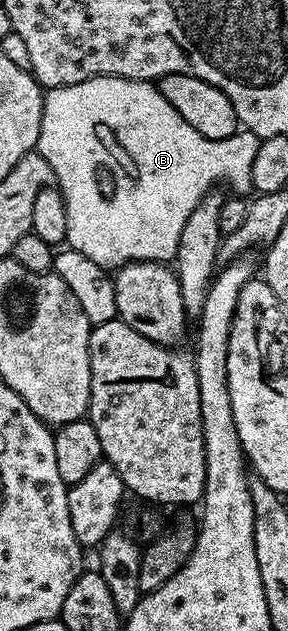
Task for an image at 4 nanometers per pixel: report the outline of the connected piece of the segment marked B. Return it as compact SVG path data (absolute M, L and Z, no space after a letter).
M99 76L91 80L83 80L79 84L54 86L46 89L44 95L43 120L41 121L41 131L36 149L43 156L43 160L47 160L47 164L51 164L55 186L65 197L68 245L99 266L120 268L127 262L172 263L177 257L179 236L183 232L183 224L187 224L187 216L191 216L191 212L195 212L195 208L201 203L205 194L221 184L217 182L226 178L237 189L234 190L237 192L241 192L244 186L249 188L253 185L251 164L255 164L255 152L259 145L258 138L244 128L238 129L237 133L227 136L223 140L211 140L199 132L195 132L195 128L191 128L191 124L187 124L187 120L183 120L183 116L179 116L179 112L175 112L175 108L171 108L171 104L167 104L167 100L153 82L138 82L136 78Z

